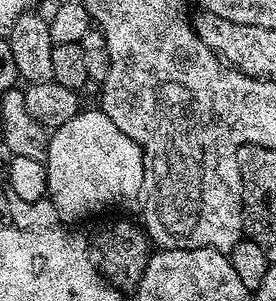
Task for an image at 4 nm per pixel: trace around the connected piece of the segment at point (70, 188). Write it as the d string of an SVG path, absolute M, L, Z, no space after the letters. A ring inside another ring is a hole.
M99 107L77 112L70 122L63 124L61 128L55 129L48 138L48 195L47 199L52 201L56 208L57 217L68 220L84 220L95 212L104 212L107 208L120 208L123 204L132 204L141 199L144 191L144 151Z

